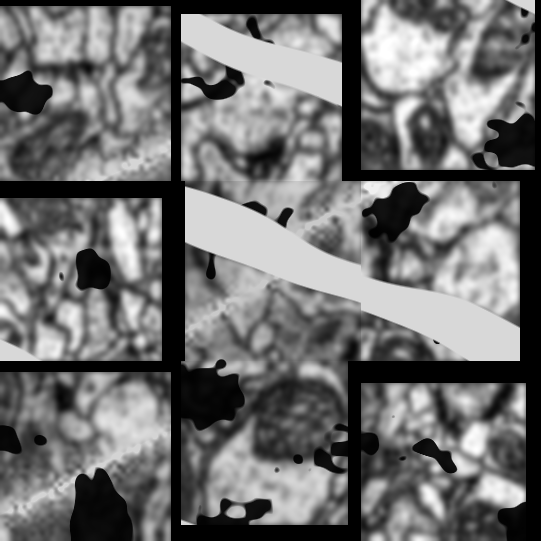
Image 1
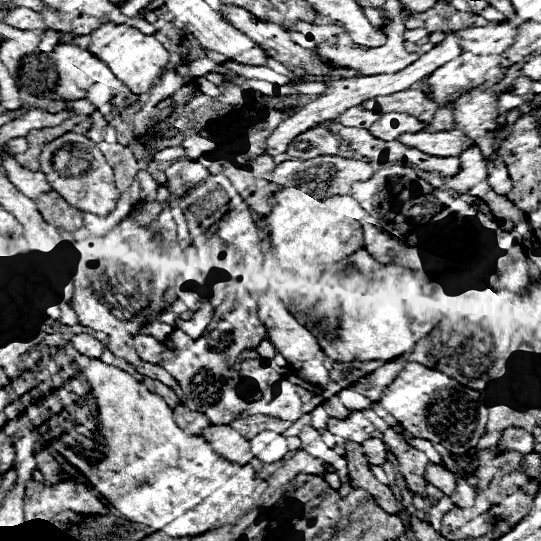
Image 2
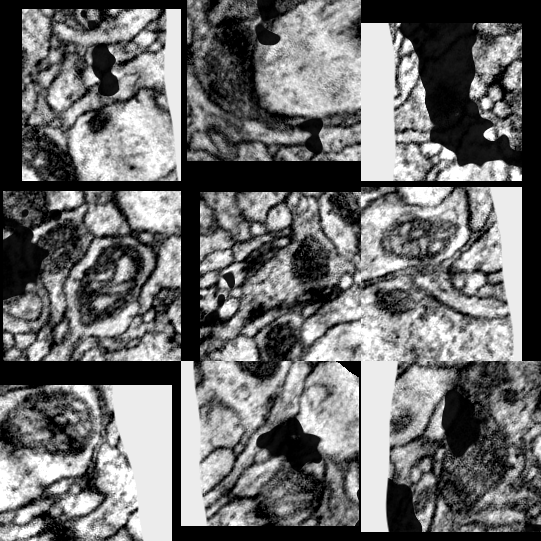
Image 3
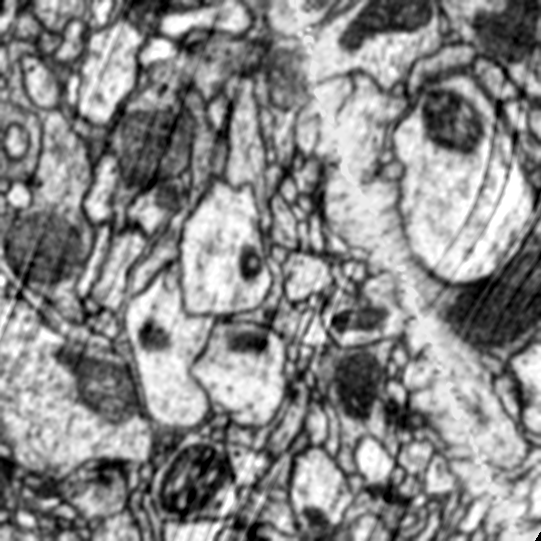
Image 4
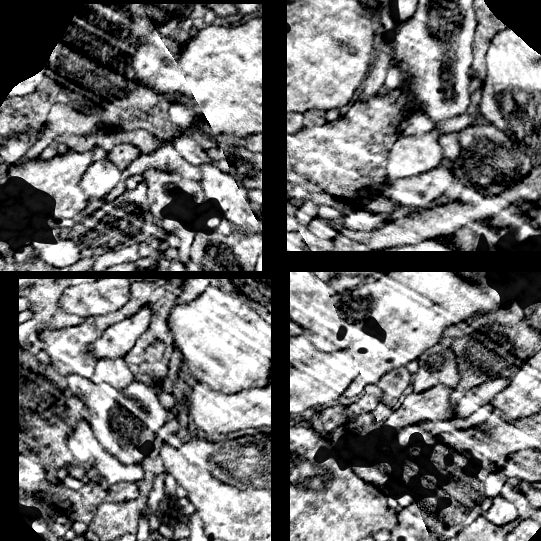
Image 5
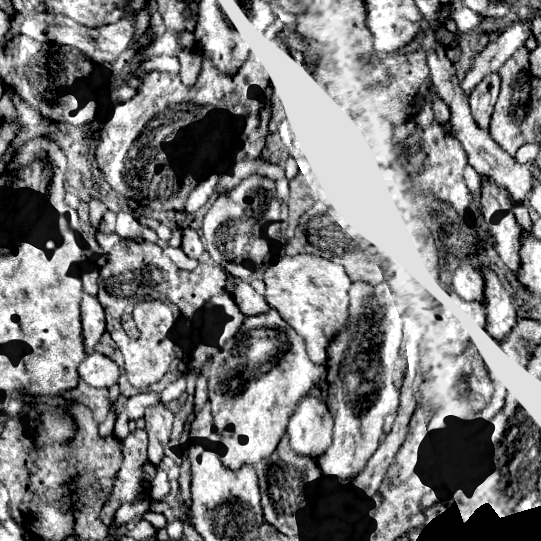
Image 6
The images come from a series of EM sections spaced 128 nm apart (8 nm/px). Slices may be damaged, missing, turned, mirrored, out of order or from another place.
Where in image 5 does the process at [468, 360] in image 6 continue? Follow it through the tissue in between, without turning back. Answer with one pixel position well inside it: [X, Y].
[432, 404]

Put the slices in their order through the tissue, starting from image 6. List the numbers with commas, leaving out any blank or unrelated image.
6, 2, 1, 3, 4, 5

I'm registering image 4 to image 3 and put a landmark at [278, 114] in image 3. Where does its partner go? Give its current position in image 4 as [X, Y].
[443, 296]

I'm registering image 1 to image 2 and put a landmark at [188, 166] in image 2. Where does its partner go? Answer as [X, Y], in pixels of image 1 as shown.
[161, 170]

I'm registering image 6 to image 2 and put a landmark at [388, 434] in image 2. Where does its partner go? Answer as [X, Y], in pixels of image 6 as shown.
[171, 473]

